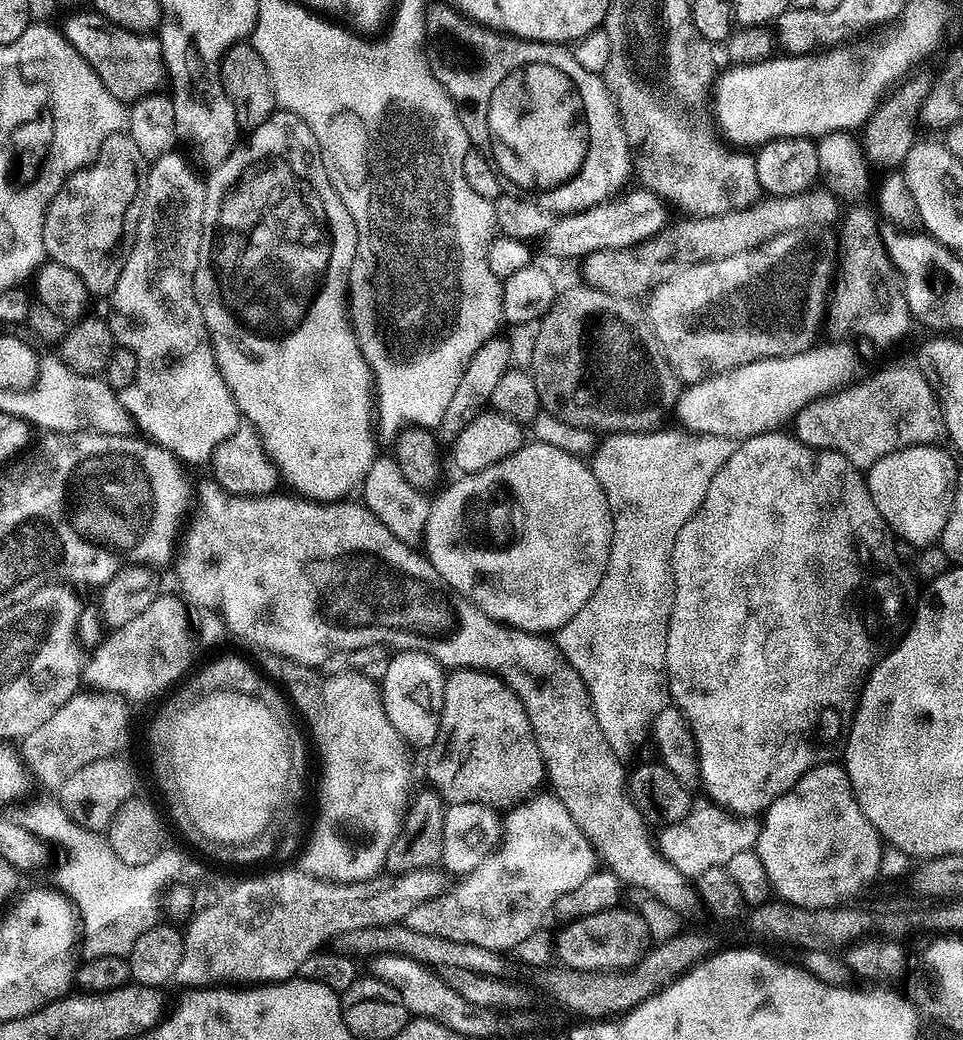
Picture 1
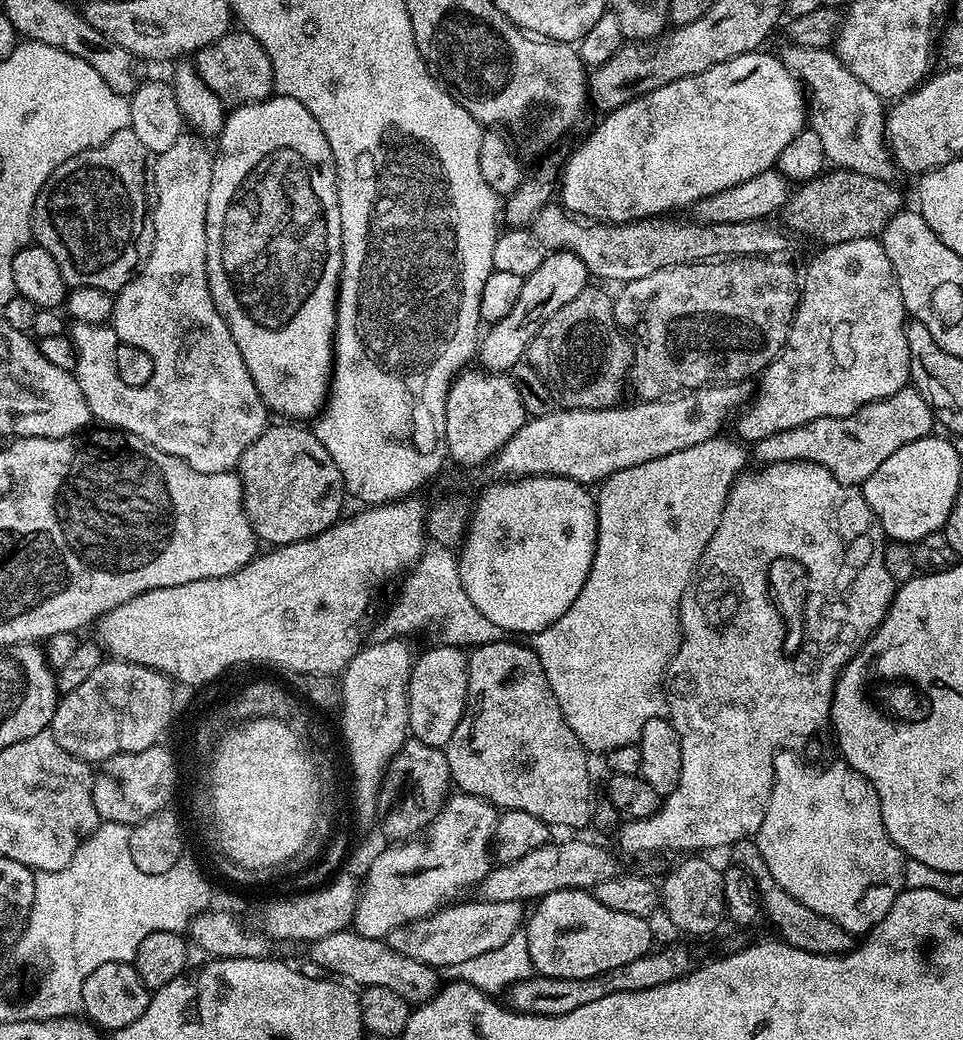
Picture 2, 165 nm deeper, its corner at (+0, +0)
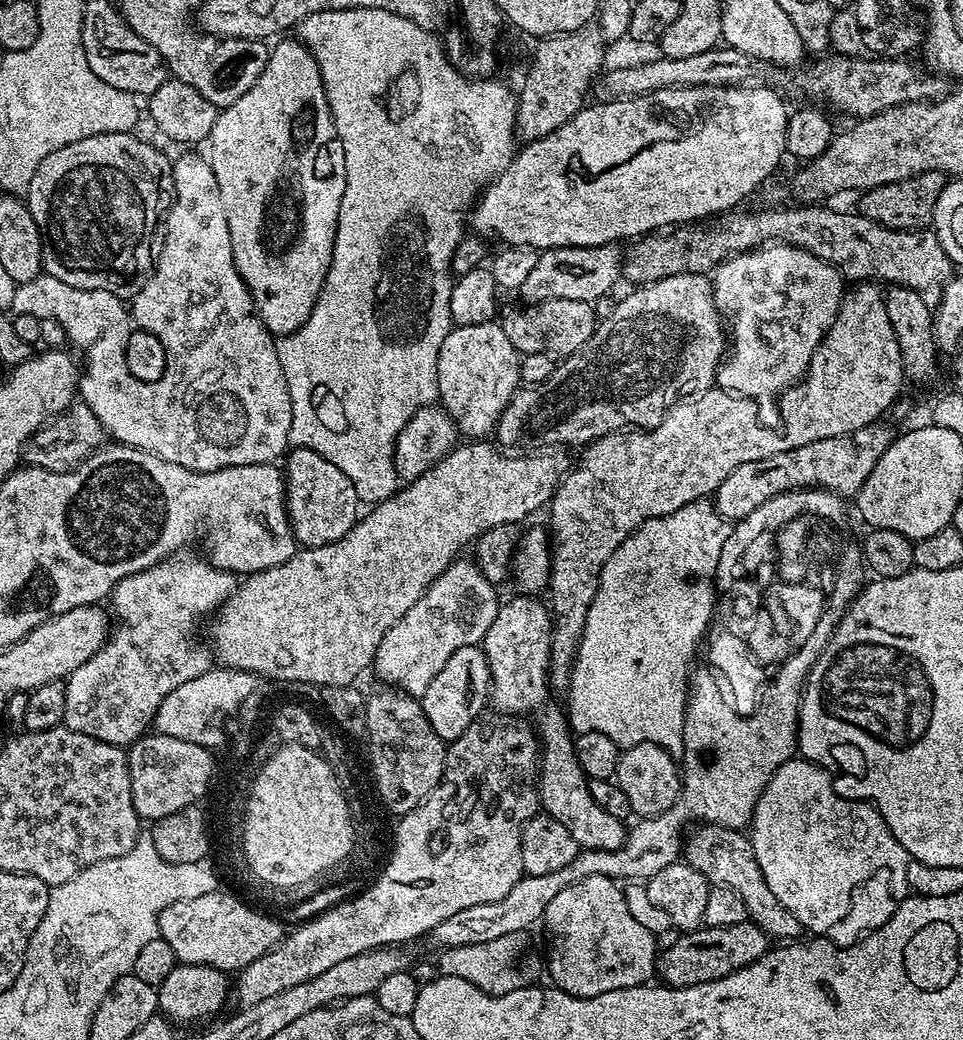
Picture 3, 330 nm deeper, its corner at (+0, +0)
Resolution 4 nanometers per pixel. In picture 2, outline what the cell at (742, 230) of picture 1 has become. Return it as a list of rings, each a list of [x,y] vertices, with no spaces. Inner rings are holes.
[[[830,172],[803,183],[798,192],[789,195],[782,209],[783,223],[793,233],[801,232],[812,240],[821,240],[824,246],[850,242],[854,238],[879,237],[904,204],[903,194],[895,188],[897,185],[857,172]]]

